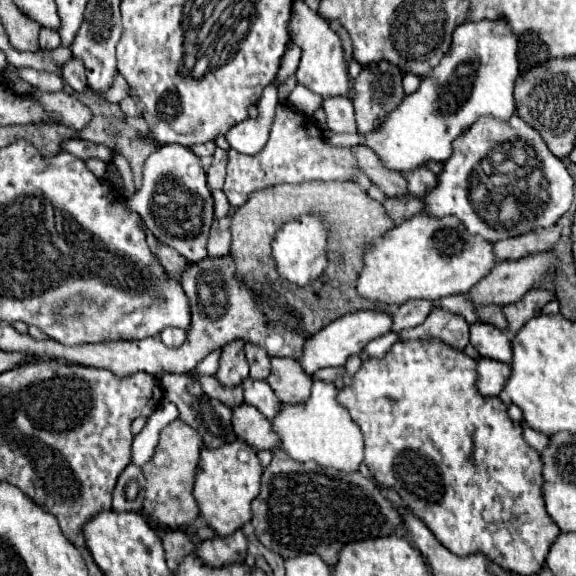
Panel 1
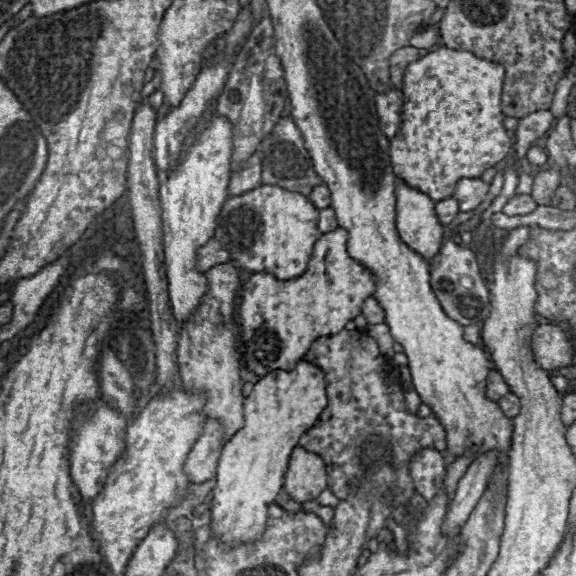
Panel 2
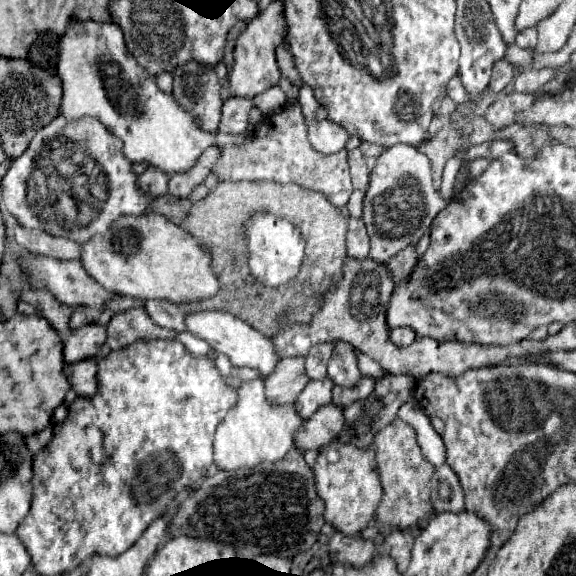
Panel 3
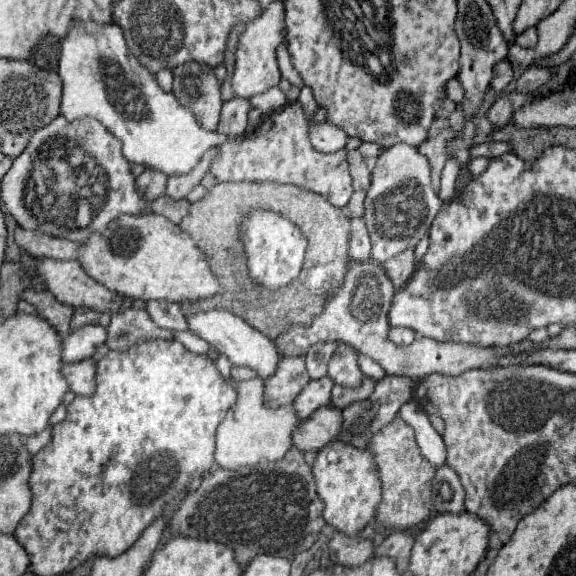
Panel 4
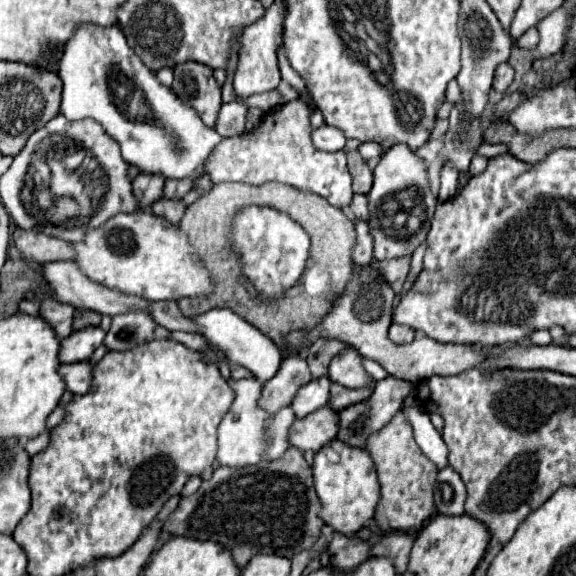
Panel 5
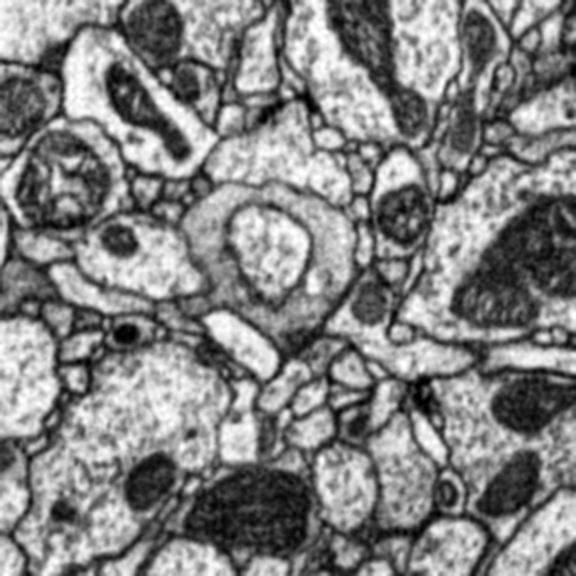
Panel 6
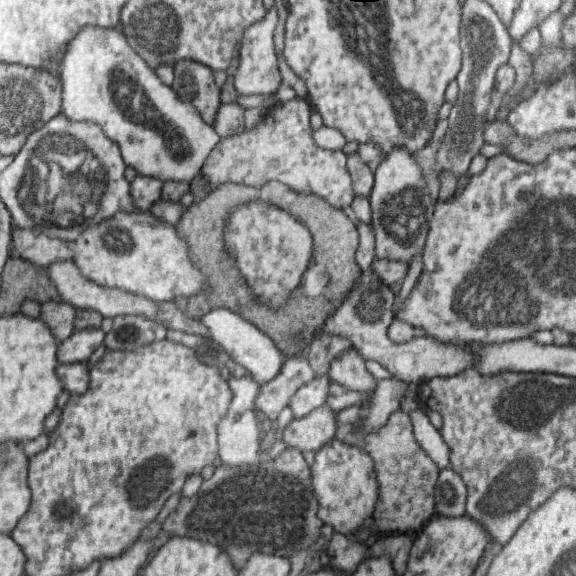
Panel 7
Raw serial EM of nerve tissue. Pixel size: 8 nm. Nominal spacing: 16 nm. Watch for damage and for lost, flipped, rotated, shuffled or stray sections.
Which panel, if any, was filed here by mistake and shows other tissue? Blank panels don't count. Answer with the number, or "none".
2

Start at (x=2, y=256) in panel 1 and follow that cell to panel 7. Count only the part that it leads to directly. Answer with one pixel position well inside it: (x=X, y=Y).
(x=527, y=248)

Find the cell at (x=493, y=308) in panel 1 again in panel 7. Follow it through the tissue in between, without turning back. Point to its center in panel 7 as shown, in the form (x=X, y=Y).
(x=85, y=319)

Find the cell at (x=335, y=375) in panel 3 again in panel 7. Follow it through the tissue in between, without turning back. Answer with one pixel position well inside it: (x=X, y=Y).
(x=349, y=369)

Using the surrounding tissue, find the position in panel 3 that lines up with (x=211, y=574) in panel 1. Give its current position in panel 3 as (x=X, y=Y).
(x=364, y=574)

